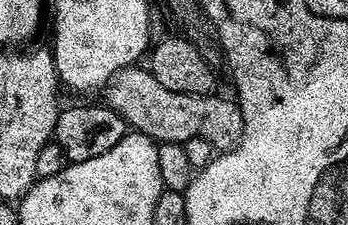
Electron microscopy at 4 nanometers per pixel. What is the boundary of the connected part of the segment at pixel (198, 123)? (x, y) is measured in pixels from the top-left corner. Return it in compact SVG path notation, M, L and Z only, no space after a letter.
M135 66L120 70L104 89L105 107L125 118L135 132L143 132L156 142L185 144L188 138L204 138L215 150L233 148L244 130L244 118L240 106L233 100L225 100L219 94L180 94L160 86L145 67Z

